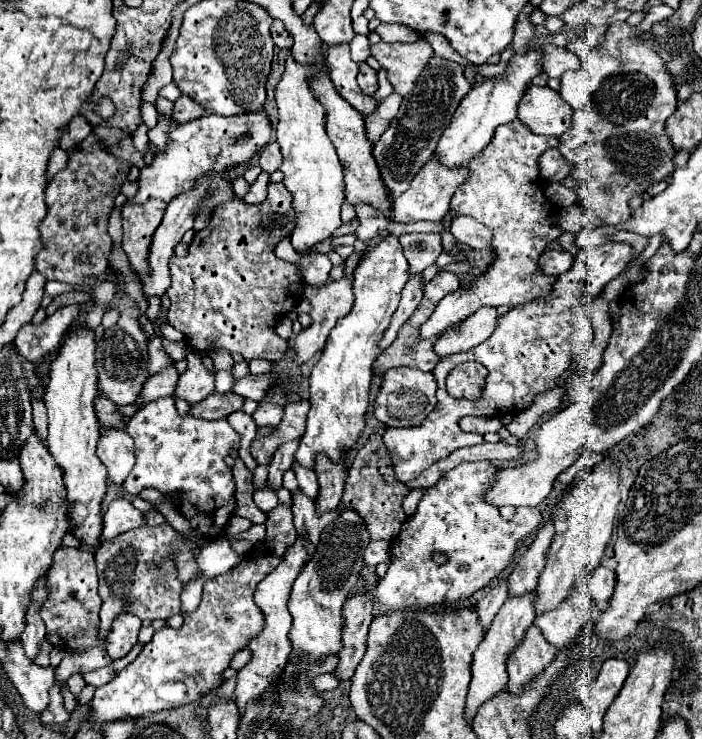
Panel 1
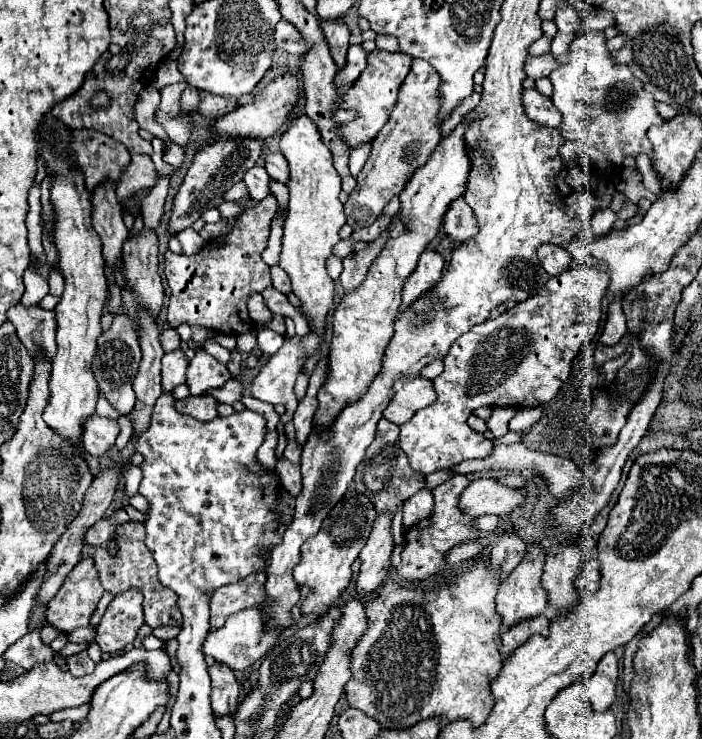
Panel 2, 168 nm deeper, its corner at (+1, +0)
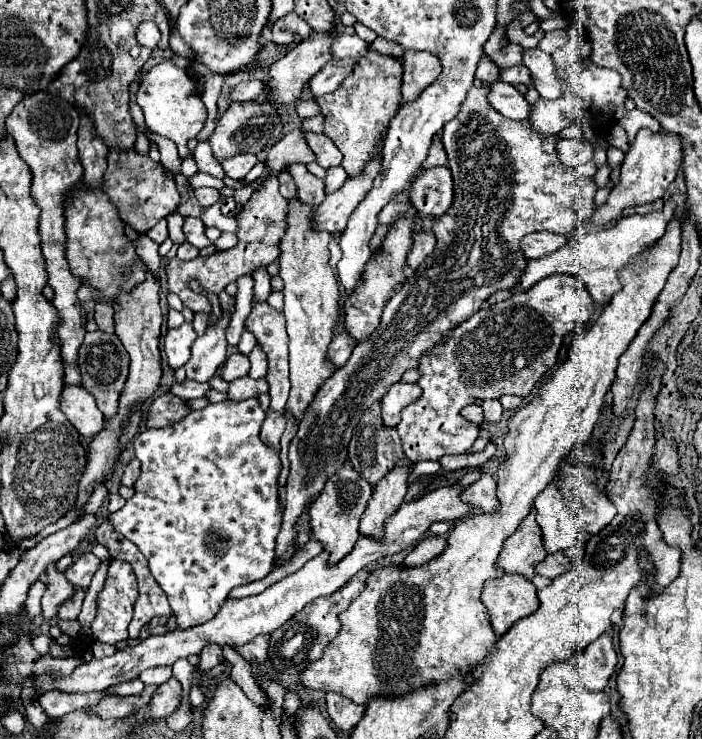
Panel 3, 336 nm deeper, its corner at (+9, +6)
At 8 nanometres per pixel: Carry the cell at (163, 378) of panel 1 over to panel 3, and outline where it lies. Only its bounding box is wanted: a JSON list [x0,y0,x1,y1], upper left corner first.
[164,321,196,369]

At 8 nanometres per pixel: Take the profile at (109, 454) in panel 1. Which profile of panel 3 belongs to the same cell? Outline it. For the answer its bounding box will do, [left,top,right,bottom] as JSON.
[60,385,104,437]

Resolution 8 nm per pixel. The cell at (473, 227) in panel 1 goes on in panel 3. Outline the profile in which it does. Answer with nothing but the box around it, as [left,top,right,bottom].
[410,165,452,217]

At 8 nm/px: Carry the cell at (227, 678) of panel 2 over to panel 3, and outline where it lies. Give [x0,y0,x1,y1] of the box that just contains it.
[198,643,224,673]

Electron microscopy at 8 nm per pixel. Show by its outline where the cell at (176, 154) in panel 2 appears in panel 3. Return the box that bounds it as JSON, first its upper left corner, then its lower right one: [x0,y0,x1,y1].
[189,171,225,191]

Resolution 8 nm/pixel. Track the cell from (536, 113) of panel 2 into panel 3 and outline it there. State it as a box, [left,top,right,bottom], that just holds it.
[488,81,530,119]

